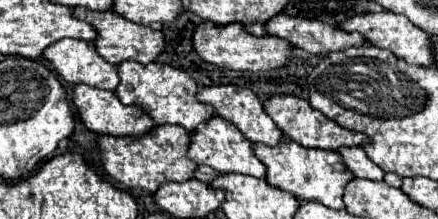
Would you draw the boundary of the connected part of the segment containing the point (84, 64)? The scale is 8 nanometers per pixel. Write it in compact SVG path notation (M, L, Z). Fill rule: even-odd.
M63 38L53 42L51 46L47 46L43 50L43 58L57 70L57 74L69 82L69 84L87 84L93 88L103 88L103 90L115 90L119 84L119 76L117 76L117 66L105 62L97 52L95 52L95 44L93 42L85 42L85 40L71 40L71 38Z

